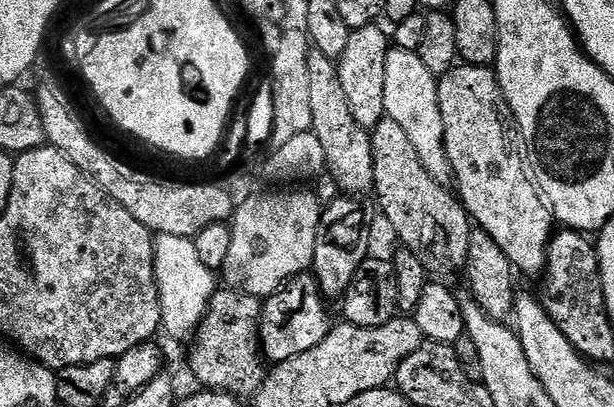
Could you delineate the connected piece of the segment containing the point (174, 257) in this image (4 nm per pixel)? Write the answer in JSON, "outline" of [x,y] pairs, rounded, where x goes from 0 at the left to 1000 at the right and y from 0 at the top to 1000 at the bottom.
{"outline":[[[279,582],[254,607],[252,678],[265,752],[264,806],[280,826],[311,823],[324,803],[355,713],[350,666],[331,646],[319,597],[305,582]]]}

